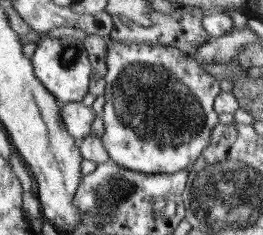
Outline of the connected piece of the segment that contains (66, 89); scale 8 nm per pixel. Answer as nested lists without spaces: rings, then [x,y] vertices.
[[[44,35],[37,42],[37,49],[30,61],[33,75],[59,103],[81,102],[89,93],[91,63],[89,63],[83,40],[70,36],[62,39],[50,39]]]

